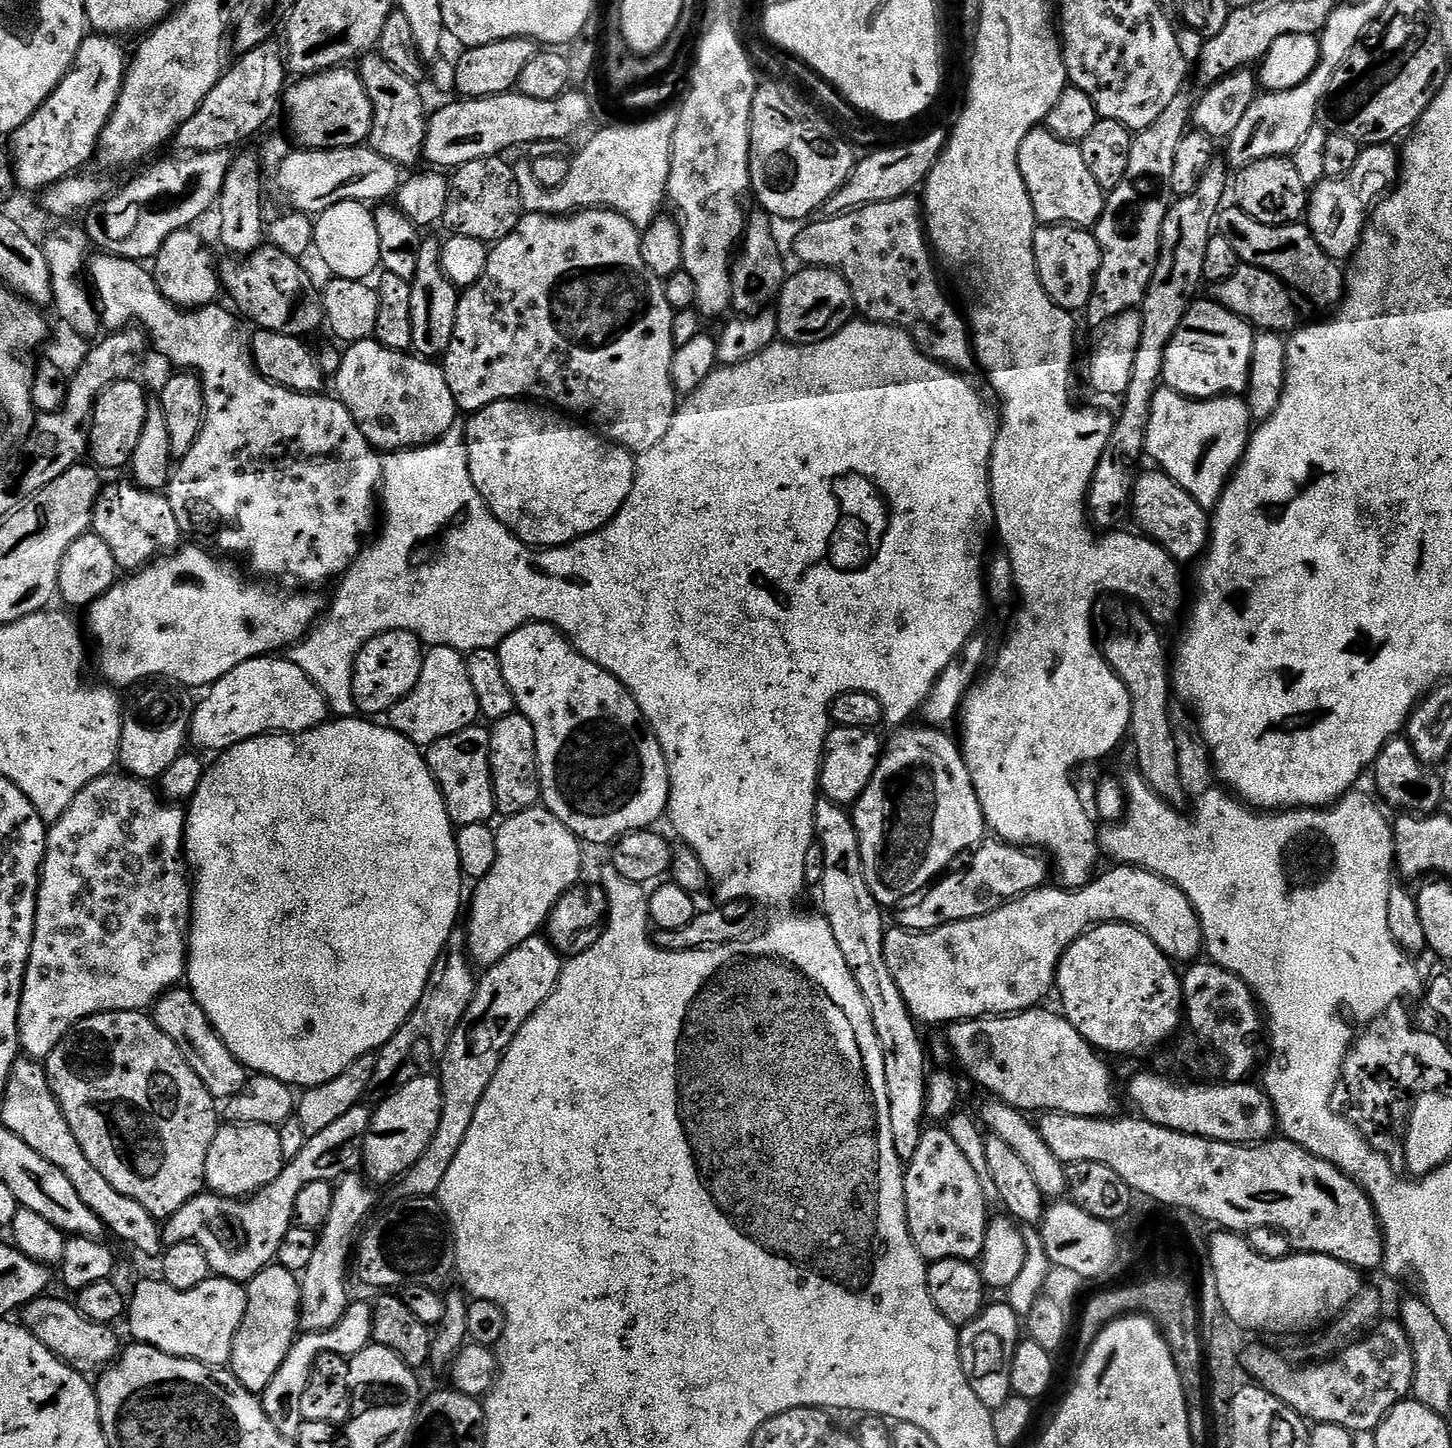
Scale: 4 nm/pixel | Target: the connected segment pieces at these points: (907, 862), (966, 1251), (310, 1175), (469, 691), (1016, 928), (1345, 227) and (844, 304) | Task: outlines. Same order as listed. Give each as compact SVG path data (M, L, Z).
M904 726L892 736L892 741L887 741L886 747L883 749L878 766L874 770L872 780L866 786L866 790L861 794L860 799L854 805L854 819L856 822L856 833L858 834L858 842L862 850L862 866L864 867L864 877L870 886L870 890L874 894L874 898L882 906L888 904L903 905L905 902L911 901L917 894L923 893L937 878L945 875L953 867L952 864L956 860L956 856L960 856L964 851L975 849L977 845L985 839L986 825L984 823L984 815L982 814L982 806L978 802L978 794L974 790L974 782L970 778L970 770L966 770L966 762L964 756L960 752L959 743L955 739L952 740L947 736L947 731L941 730L936 726L919 726L920 728L912 728L913 726Z
M925 1127L914 1158L906 1162L904 1201L914 1246L925 1260L979 1261L990 1219L990 1200L984 1195L969 1159L962 1154L947 1127Z
M357 1106L350 1109L338 1122L322 1134L309 1136L298 1158L285 1163L282 1174L261 1192L247 1199L217 1196L205 1191L196 1196L178 1214L163 1221L162 1235L165 1245L194 1242L202 1246L217 1277L237 1282L253 1280L264 1268L276 1260L282 1238L294 1227L294 1201L310 1182L339 1181L341 1176L355 1173L364 1163L364 1142L372 1126L374 1112L371 1107Z
M450 646L429 647L425 651L422 674L414 690L399 700L386 716L387 723L394 731L400 732L417 746L427 746L450 734L458 734L458 730L473 727L480 719L478 697L474 694L470 674L466 674L465 653Z
M1112 866L1109 872L1103 872L1101 871L1099 875L1093 878L1085 888L1069 890L1059 886L1045 886L1033 892L1027 892L1024 896L1019 896L1017 900L1008 901L1007 904L1003 904L1001 908L994 910L990 914L979 916L973 920L947 924L933 932L906 932L899 926L889 927L884 933L886 966L890 966L890 970L894 974L894 982L898 982L898 990L902 990L902 998L906 1000L906 1006L910 1010L912 1017L921 1025L944 1024L943 1026L951 1026L961 1020L978 1020L989 1016L1010 1016L1017 1012L1027 1012L1030 1008L1043 1005L1045 1003L1044 995L1048 991L1050 993L1053 991L1056 982L1056 968L1059 966L1061 958L1066 954L1068 947L1078 937L1083 936L1088 929L1095 928L1098 924L1128 924L1131 928L1136 928L1142 934L1146 934L1146 938L1150 938L1150 942L1154 942L1154 946L1158 946L1158 950L1162 950L1165 956L1176 962L1179 962L1179 960L1192 962L1199 957L1196 956L1199 952L1201 955L1204 948L1204 935L1202 934L1200 919L1190 902L1190 898L1186 898L1186 894L1182 894L1182 890L1178 885L1171 884L1166 878L1162 878L1153 872L1148 872L1145 868Z
M1369 144L1361 151L1354 170L1339 178L1325 178L1311 189L1306 209L1306 227L1312 232L1314 242L1334 262L1347 261L1355 253L1360 234L1366 223L1364 195L1368 192L1368 175L1381 184L1384 190L1391 189L1398 179L1398 152L1388 144Z
M804 266L785 279L774 304L776 330L781 341L790 344L813 344L833 336L838 329L849 323L854 305L850 286L840 279L831 268Z

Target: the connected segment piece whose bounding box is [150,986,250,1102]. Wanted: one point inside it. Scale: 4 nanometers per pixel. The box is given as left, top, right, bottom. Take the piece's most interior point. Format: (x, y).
(176, 1013)

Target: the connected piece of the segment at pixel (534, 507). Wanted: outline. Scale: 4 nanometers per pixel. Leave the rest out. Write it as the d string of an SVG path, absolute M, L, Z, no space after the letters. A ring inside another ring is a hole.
M523 399L495 400L493 404L488 404L481 408L479 412L471 413L467 417L468 424L466 423L464 428L464 439L467 441L468 470L470 478L478 490L478 494L482 494L482 498L487 502L492 515L498 518L498 522L506 525L512 531L513 536L519 538L524 544L535 546L539 549L560 548L563 544L580 540L583 536L588 536L600 528L605 528L608 521L616 517L618 510L626 502L636 477L636 462L633 453L629 449L605 440L603 436L589 430L587 427L581 426L579 423L568 422L572 424L563 424L562 421L556 420L555 415L557 416L555 411L549 410L544 406L537 406L532 402L525 402Z

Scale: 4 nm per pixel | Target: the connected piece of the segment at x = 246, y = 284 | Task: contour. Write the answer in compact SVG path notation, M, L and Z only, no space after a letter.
M261 246L246 256L224 259L228 260L218 264L218 279L223 291L236 303L235 311L256 324L252 326L265 332L301 338L321 327L321 317L313 305L313 309L308 305L308 296L304 293L304 272L299 259L273 246Z

